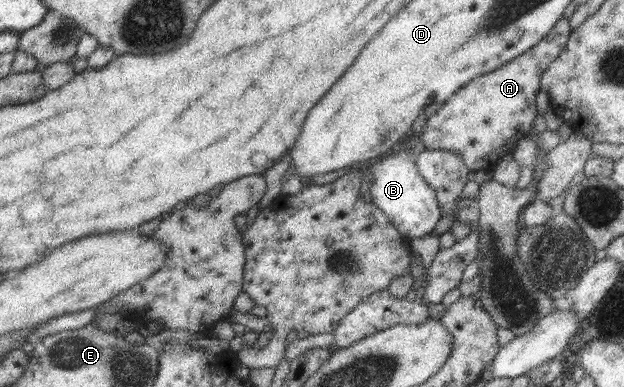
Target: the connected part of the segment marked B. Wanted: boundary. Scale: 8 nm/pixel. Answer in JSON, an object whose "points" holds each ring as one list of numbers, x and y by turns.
{"points":[[399,143,391,155,367,162,361,170,362,177,371,180,368,201,389,218,399,233,407,238,418,238,431,233,440,218,440,211,435,190,418,173,415,157,409,150]]}

